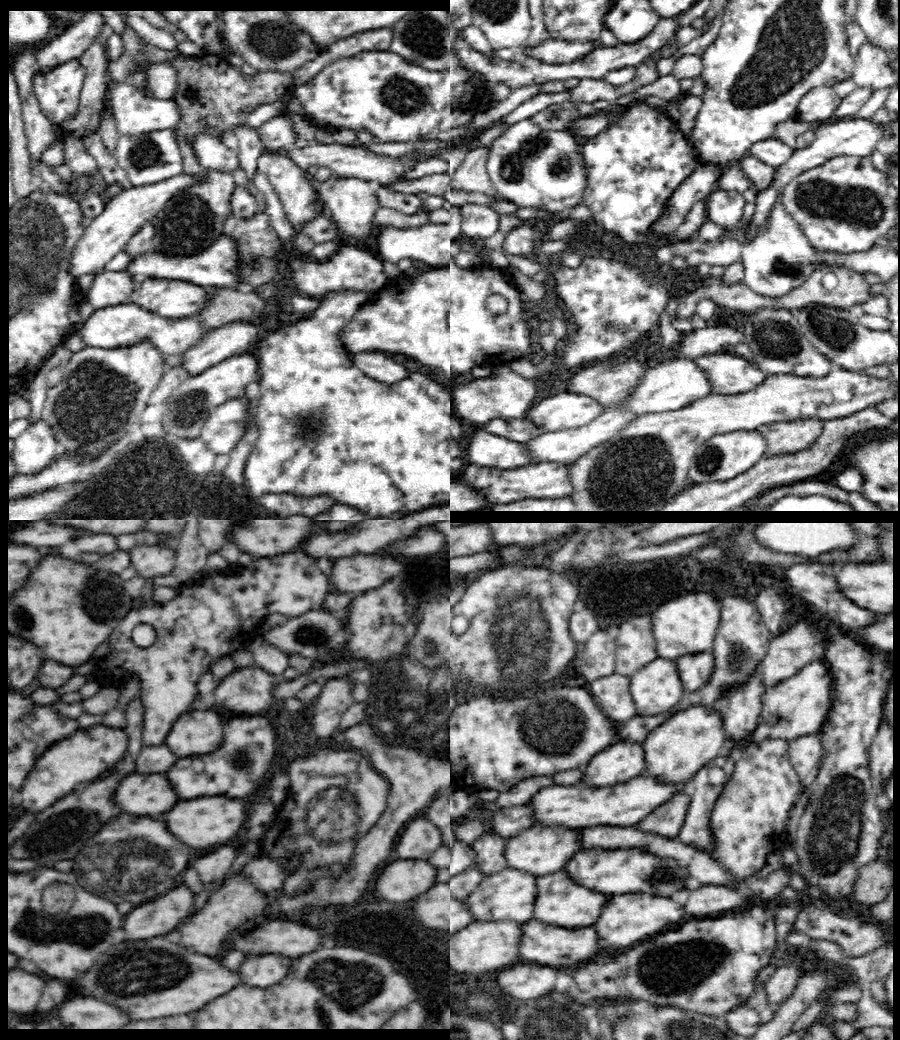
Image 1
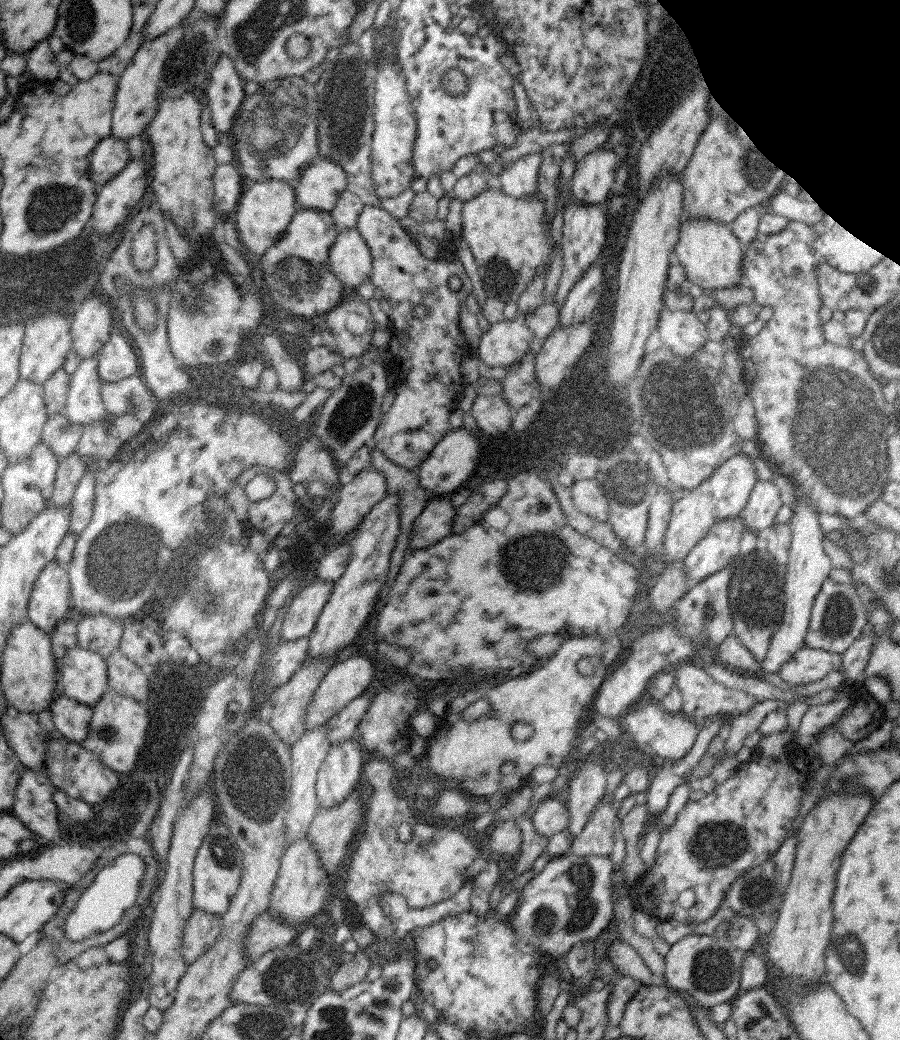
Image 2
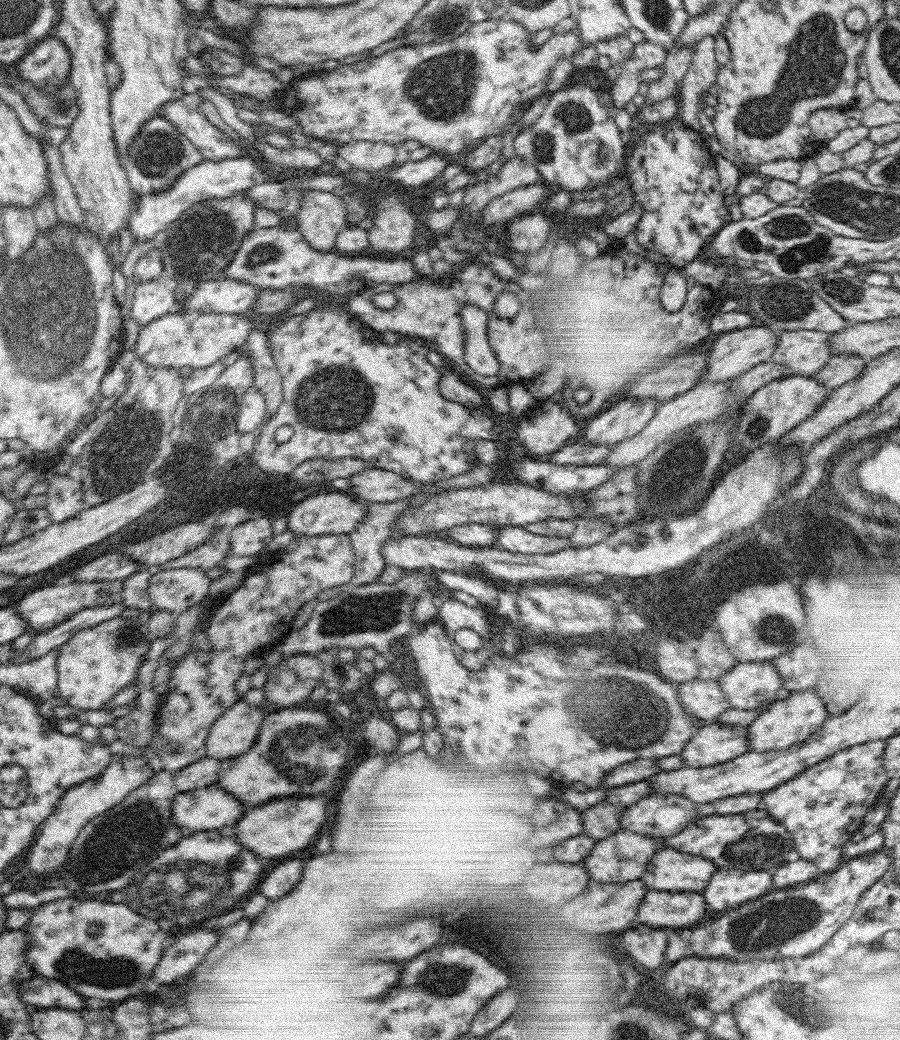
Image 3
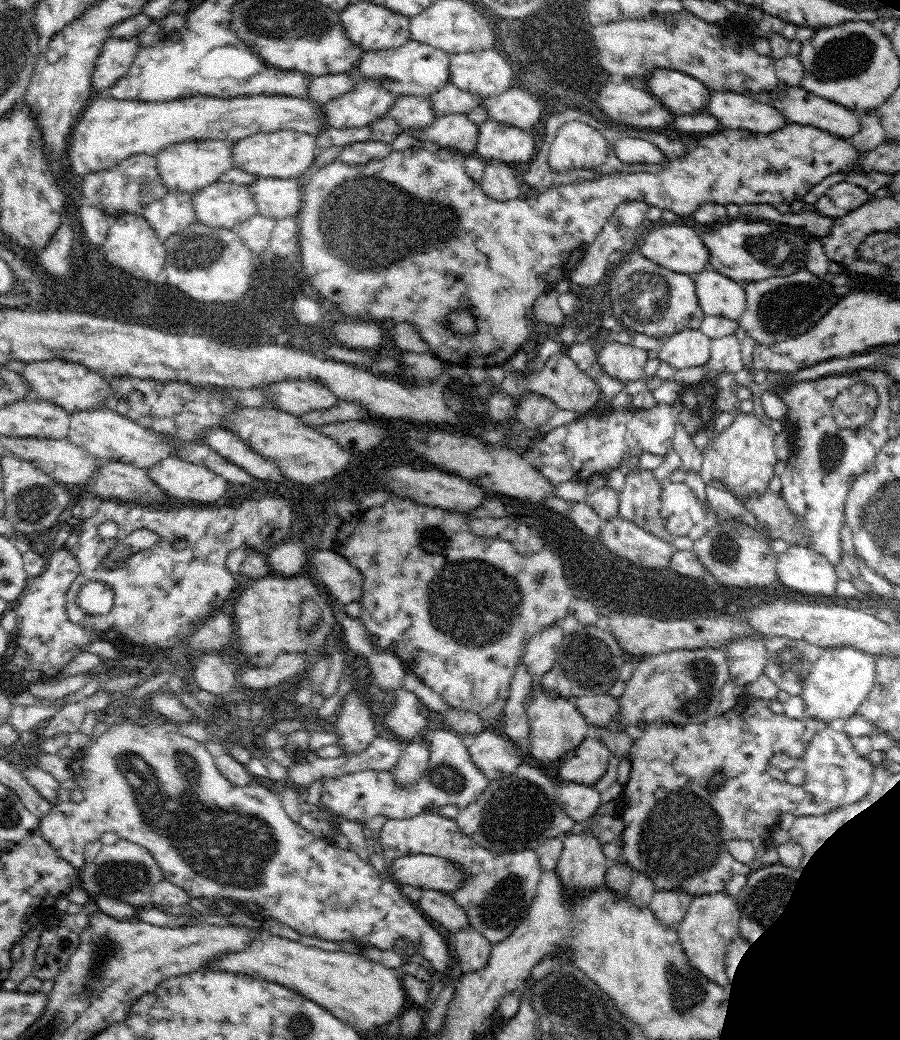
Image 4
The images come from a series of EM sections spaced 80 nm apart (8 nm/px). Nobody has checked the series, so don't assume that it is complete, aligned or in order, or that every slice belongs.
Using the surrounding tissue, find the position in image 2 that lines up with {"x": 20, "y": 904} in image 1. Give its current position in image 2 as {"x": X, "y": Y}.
{"x": 316, "y": 12}

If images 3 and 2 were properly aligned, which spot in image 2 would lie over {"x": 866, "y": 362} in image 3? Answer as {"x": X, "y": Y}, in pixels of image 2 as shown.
{"x": 185, "y": 972}

